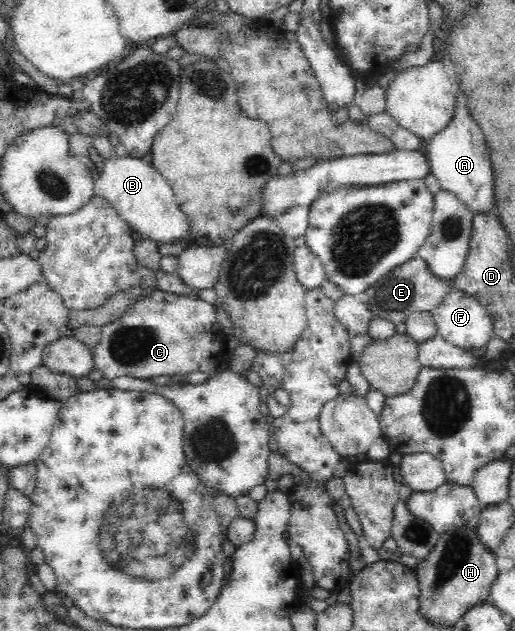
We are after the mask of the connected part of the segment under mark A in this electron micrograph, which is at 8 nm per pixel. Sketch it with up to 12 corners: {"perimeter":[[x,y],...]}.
{"perimeter":[[457,89],[449,126],[426,144],[442,189],[475,214],[496,208],[484,134]]}

